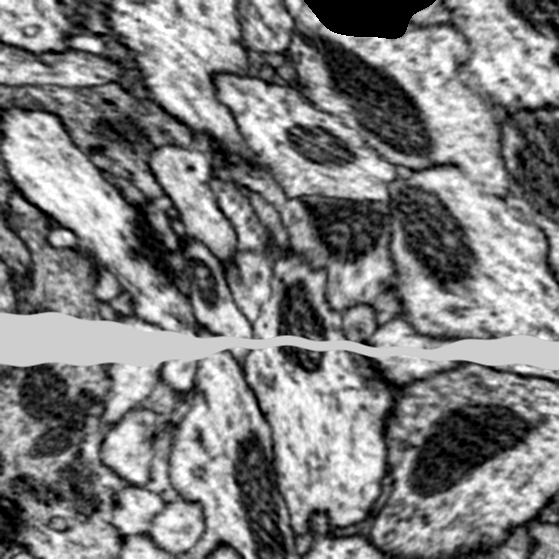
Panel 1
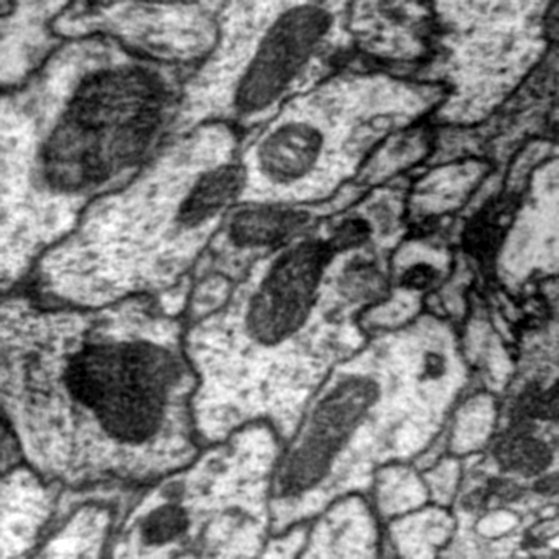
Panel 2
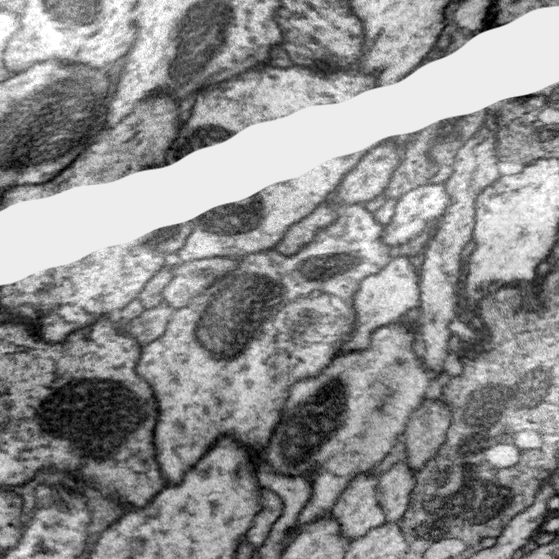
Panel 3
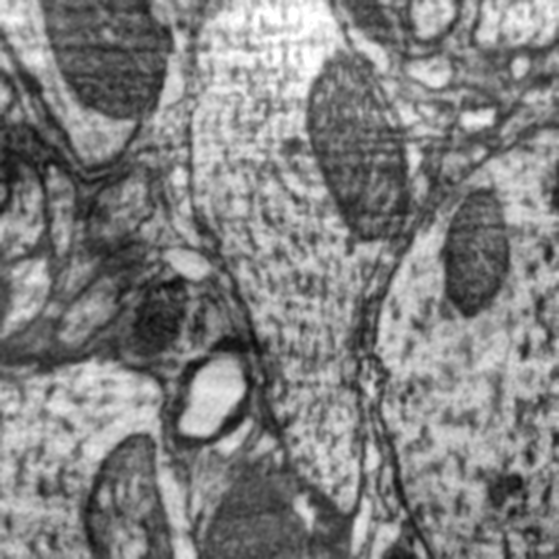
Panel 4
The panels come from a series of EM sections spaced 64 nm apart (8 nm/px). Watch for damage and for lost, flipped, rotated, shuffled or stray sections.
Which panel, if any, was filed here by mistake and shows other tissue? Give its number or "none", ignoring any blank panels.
4

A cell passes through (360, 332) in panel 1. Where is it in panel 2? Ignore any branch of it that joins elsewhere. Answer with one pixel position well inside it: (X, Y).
(211, 294)

